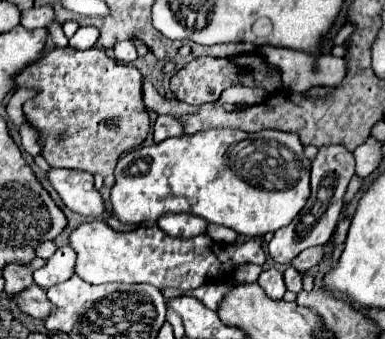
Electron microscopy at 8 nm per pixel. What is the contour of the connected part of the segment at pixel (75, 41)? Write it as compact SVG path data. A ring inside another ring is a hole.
M85 26L75 32L75 36L69 40L69 46L75 50L89 50L91 46L95 46L97 38L99 38L99 30L95 26Z

